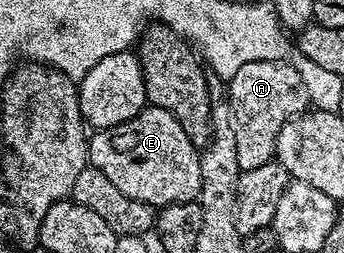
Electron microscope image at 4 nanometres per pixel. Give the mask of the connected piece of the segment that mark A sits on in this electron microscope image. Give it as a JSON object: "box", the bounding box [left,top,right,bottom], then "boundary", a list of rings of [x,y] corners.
{"box":[227,60,309,172],"boundary":[[[283,60],[246,62],[232,80],[227,81],[228,101],[232,107],[232,121],[238,166],[241,172],[258,170],[258,166],[273,163],[276,143],[282,126],[292,117],[301,115],[309,107],[308,91],[295,63]]]}

